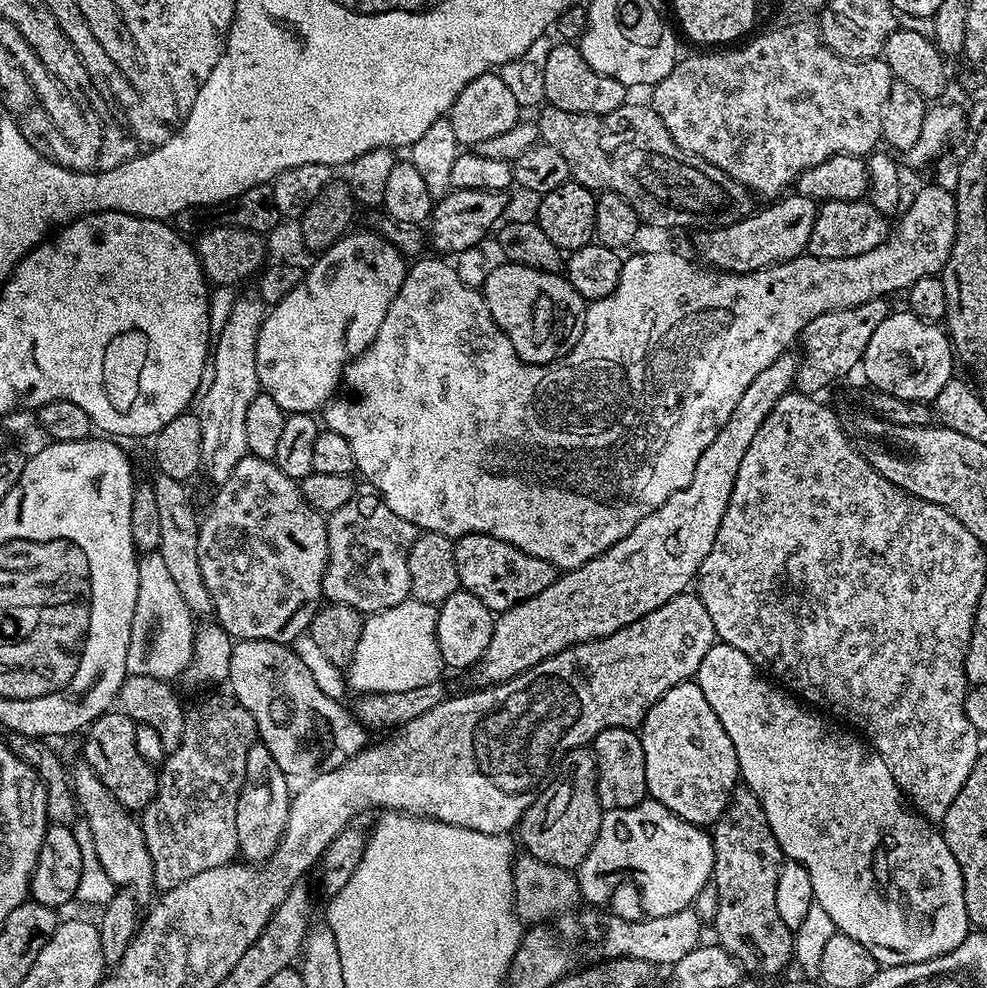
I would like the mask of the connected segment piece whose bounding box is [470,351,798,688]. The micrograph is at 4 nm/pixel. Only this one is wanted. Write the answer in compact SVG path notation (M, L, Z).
M791 351L783 352L778 358L774 358L774 362L770 362L770 366L766 366L766 370L762 370L762 374L758 374L758 378L754 378L754 382L750 382L750 386L746 386L742 398L738 398L738 406L734 406L734 414L730 414L730 418L726 418L726 426L722 426L722 430L718 430L718 434L714 434L714 442L710 442L710 446L706 446L706 450L702 450L702 458L698 458L698 466L694 466L694 478L690 478L690 486L688 488L678 490L678 494L670 494L670 498L666 498L666 502L662 502L662 506L658 506L658 510L654 510L646 518L642 518L642 522L638 522L638 526L634 526L634 530L630 530L630 534L626 534L626 538L622 538L617 544L607 548L603 554L595 556L593 560L586 562L582 566L557 575L556 580L550 582L550 586L546 586L546 590L542 590L542 594L534 594L534 598L530 598L521 604L515 604L510 610L501 612L495 617L492 625L490 646L486 646L480 661L472 665L470 669L470 675L472 675L474 682L473 685L476 688L505 684L510 678L514 678L518 674L533 668L539 660L545 660L562 650L573 648L575 644L584 644L588 640L600 640L603 636L614 634L618 630L630 626L630 622L638 622L638 618L658 610L658 606L670 602L675 596L679 596L681 592L689 591L690 585L695 581L702 562L706 558L706 554L710 554L710 546L714 546L714 538L718 534L718 526L722 526L722 514L726 514L726 506L730 502L730 494L734 490L734 478L738 478L738 466L742 462L743 456L746 455L746 450L750 447L754 434L758 434L758 429L762 427L762 422L766 422L766 414L770 414L770 410L774 410L774 406L778 406L778 398L782 398L788 392L793 391L796 383L797 363L797 357Z

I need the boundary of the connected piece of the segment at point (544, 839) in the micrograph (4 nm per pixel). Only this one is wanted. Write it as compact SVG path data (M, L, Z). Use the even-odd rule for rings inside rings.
M591 747L575 748L558 762L554 775L544 785L538 798L524 812L518 825L523 851L550 866L579 869L598 838L604 812L598 802L598 770Z

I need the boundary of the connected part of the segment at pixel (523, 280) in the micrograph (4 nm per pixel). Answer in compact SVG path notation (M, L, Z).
M497 263L490 270L484 287L484 301L494 322L508 335L514 350L528 364L552 364L574 350L584 333L586 302L563 275L537 268Z

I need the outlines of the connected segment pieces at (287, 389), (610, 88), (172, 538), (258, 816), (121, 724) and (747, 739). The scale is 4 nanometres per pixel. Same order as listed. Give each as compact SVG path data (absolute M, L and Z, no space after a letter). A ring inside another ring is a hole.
M369 230L369 232L349 231L340 237L336 243L325 248L323 252L315 257L316 260L304 273L304 280L298 286L294 286L294 290L290 290L290 294L286 294L286 298L282 298L282 302L271 305L270 311L265 315L262 322L262 330L258 334L258 350L256 351L256 365L258 366L258 378L260 379L260 387L263 395L274 398L274 402L278 402L278 406L282 406L282 410L286 414L293 412L311 412L319 413L321 409L327 405L328 401L337 395L336 387L339 389L342 384L344 369L360 356L374 342L374 338L378 334L378 326L382 326L382 318L386 318L386 310L390 310L390 302L394 302L394 298L398 294L398 290L404 281L404 273L406 271L405 257L400 249L395 248L388 240L384 239L379 232Z
M572 42L553 43L550 58L546 62L545 85L545 101L558 110L570 110L570 114L610 114L610 110L618 110L630 100L630 89L618 82L618 78L610 78L606 74L598 74L598 70L590 70L579 47Z
M157 471L150 480L154 490L154 499L158 501L158 518L162 525L162 542L158 549L162 562L166 562L168 573L174 578L178 590L193 617L208 618L213 615L210 590L206 590L206 582L202 582L202 569L198 566L198 512L192 509L192 500L188 497L185 481L176 481L166 474Z
M262 743L253 744L250 754L246 754L244 785L234 818L234 827L238 830L238 852L245 861L263 862L276 853L288 825L288 807L292 805L288 784L290 778L278 767L278 762L274 762L274 754L270 754Z
M109 710L102 713L83 733L82 760L89 764L94 774L98 774L102 786L106 786L110 794L114 794L114 798L123 808L142 810L154 798L158 772L153 765L146 762L146 758L142 758L142 754L138 754L138 746L134 746L135 733L136 724L125 712Z
M717 642L710 646L710 650L706 650L706 658L702 658L702 666L698 666L694 683L702 690L702 694L706 694L706 702L710 702L714 714L718 714L718 722L722 722L726 734L730 734L730 742L734 742L734 754L740 767L740 780L758 798L758 802L762 802L762 810L766 810L766 822L770 822L770 830L774 830L774 838L778 838L780 851L787 859L806 866L806 874L810 874L810 886L814 886L814 902L830 914L837 933L849 935L860 942L870 950L880 966L933 960L953 952L966 939L970 925L964 901L962 870L958 870L958 862L954 862L954 854L950 854L950 846L946 846L941 829L909 807L904 793L894 782L894 774L890 774L890 766L886 766L884 759L871 746L851 731L839 732L831 728L823 715L809 710L799 699L793 698L783 687L773 683L754 662L750 662L750 658L746 658L746 654L742 654L742 650L734 650L734 646L729 644Z

